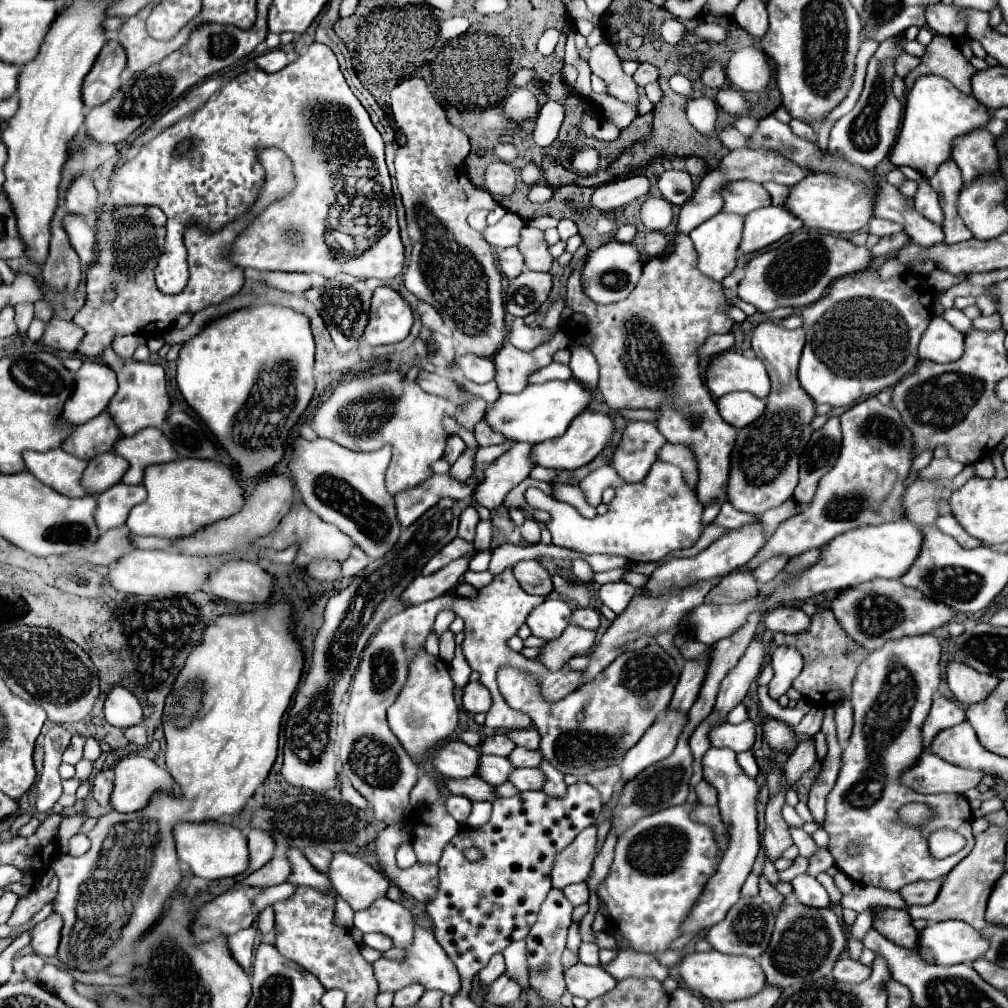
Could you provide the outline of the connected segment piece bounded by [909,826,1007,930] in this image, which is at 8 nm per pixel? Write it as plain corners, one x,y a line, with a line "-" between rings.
989,826
983,834
975,838
975,848
967,858
963,858
943,880
941,892
937,900
929,906
923,908
911,908
909,914
913,920
925,918
929,922
943,922
943,920
963,920
975,926
977,930
985,928
985,906
987,898
999,880
999,876
1005,872
1003,862
1005,862
1005,842
1007,842
1007,828
997,828

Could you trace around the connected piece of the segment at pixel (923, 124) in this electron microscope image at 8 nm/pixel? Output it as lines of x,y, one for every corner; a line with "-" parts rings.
921,76
907,92
905,114
897,142
889,154
895,166
911,166
931,178
941,162
951,156
951,140
987,124
987,108
973,96
961,94
951,82
937,76

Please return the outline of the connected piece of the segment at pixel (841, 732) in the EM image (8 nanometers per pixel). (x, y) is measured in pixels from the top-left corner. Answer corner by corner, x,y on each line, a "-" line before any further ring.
849,700
837,702
837,710
835,710
835,724
837,724
837,738
841,744
845,744
851,736
851,728
853,728
853,706

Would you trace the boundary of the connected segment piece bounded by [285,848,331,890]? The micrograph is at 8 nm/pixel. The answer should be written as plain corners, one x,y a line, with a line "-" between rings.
287,850
285,856
291,860
291,866
293,866
293,872
289,876
289,882
295,882
299,886
313,886
317,890
329,890
331,888
331,882
325,874
317,872
309,860
303,856
301,850

